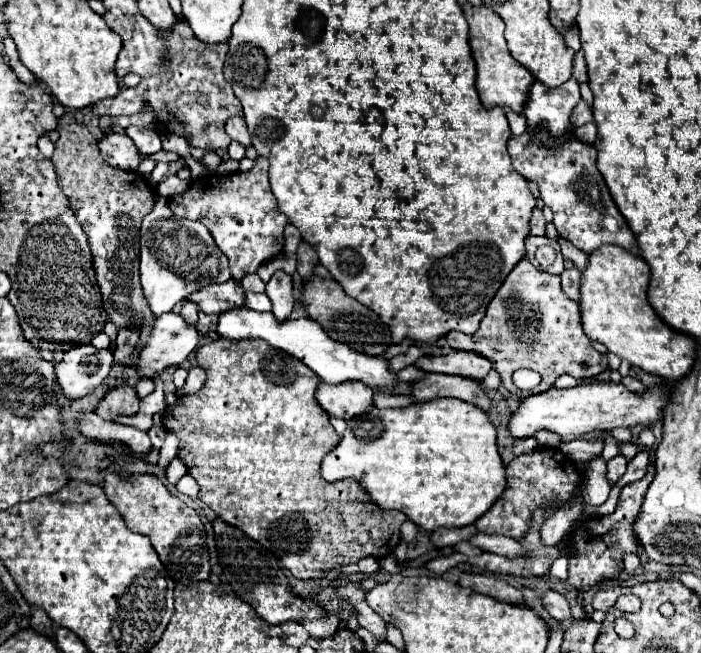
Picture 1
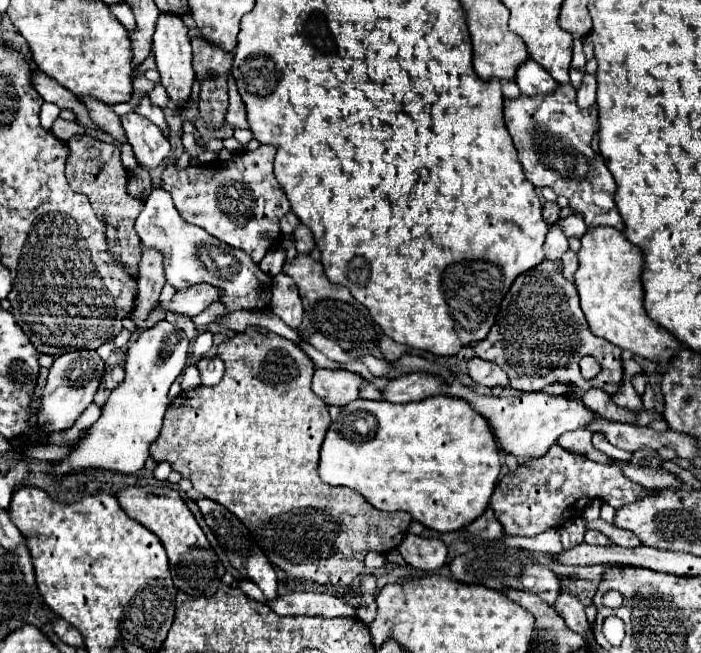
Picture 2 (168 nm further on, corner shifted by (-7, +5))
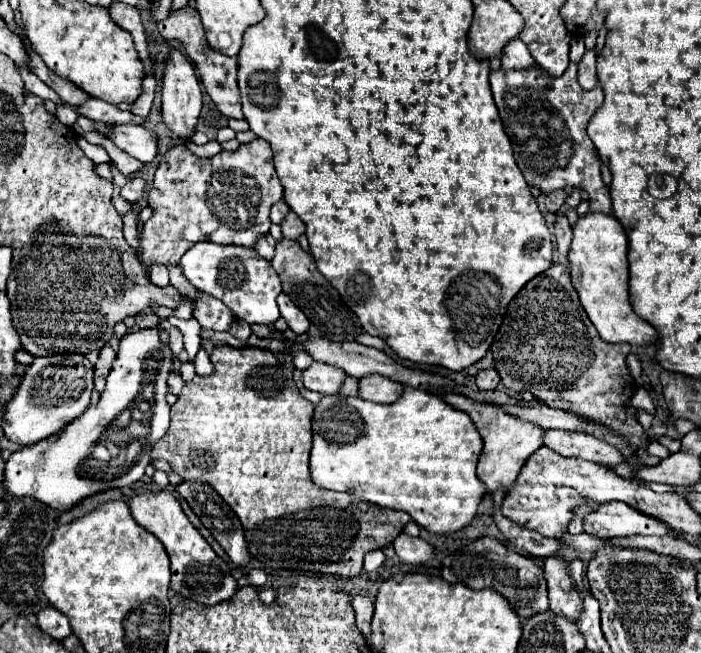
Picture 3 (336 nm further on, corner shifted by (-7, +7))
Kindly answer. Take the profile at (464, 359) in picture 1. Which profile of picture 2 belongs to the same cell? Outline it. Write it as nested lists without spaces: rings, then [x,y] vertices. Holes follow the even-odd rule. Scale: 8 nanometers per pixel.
[[[473,358],[469,360],[469,376],[475,384],[481,384],[481,386],[509,386],[509,378],[507,374],[493,362],[485,362],[481,358]]]

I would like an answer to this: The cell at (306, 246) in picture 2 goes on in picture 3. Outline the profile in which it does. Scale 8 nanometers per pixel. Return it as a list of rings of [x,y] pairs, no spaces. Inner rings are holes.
[[[289,212],[289,216],[285,216],[285,220],[281,222],[281,230],[285,238],[297,240],[301,234],[305,234],[305,224],[299,220],[299,216]]]

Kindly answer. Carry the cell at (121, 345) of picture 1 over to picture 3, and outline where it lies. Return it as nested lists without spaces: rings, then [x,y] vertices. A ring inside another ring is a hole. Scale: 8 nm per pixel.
[[[255,138],[249,144],[241,144],[235,152],[223,150],[213,158],[197,158],[187,150],[185,144],[177,144],[171,146],[169,152],[161,158],[147,200],[149,206],[153,206],[155,214],[151,220],[145,222],[141,234],[137,236],[139,240],[137,258],[149,272],[155,264],[177,266],[177,260],[195,242],[211,240],[217,244],[237,244],[253,248],[255,242],[269,232],[271,226],[269,210],[273,204],[283,200],[283,186],[279,184],[279,178],[275,174],[271,144],[261,138]]]

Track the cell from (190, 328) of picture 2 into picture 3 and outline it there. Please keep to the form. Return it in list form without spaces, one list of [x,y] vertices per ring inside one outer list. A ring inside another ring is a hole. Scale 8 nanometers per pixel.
[[[163,318],[163,320],[161,320],[161,326],[163,326],[163,330],[167,330],[167,334],[169,334],[169,342],[171,342],[173,354],[175,354],[175,356],[179,356],[179,352],[183,352],[184,349],[183,334],[181,334],[181,330],[179,330],[179,328],[175,328],[175,326],[171,326],[167,318]]]

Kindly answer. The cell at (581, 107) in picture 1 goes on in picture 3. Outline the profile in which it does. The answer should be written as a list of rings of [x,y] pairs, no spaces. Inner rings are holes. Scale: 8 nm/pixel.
[[[585,52],[585,56],[579,62],[579,72],[577,80],[583,90],[593,90],[597,86],[597,72],[595,72],[595,52]]]

